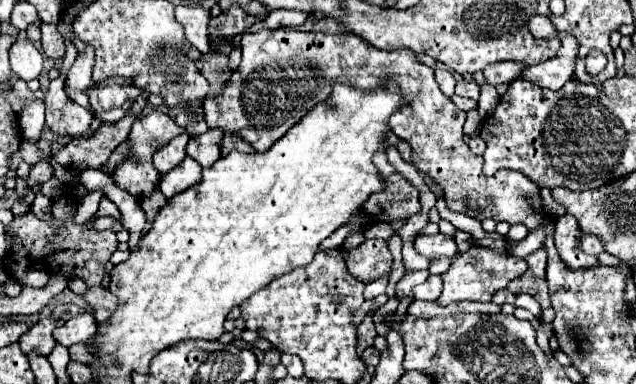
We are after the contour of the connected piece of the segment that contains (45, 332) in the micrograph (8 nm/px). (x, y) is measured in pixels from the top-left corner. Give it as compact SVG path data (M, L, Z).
M46 316L42 320L38 320L26 334L20 336L20 348L24 354L28 354L30 350L38 350L42 352L44 356L48 356L52 352L52 348L56 346L56 340L52 336L54 328L56 326L62 326L64 322L60 318L52 318L52 316Z

